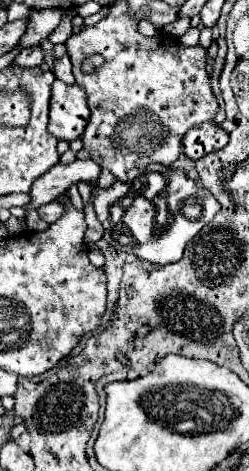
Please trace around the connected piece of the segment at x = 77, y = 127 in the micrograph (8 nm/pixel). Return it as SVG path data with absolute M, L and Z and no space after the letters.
M55 80L51 86L49 104L49 132L59 140L75 140L85 130L89 120L87 94L77 84Z

